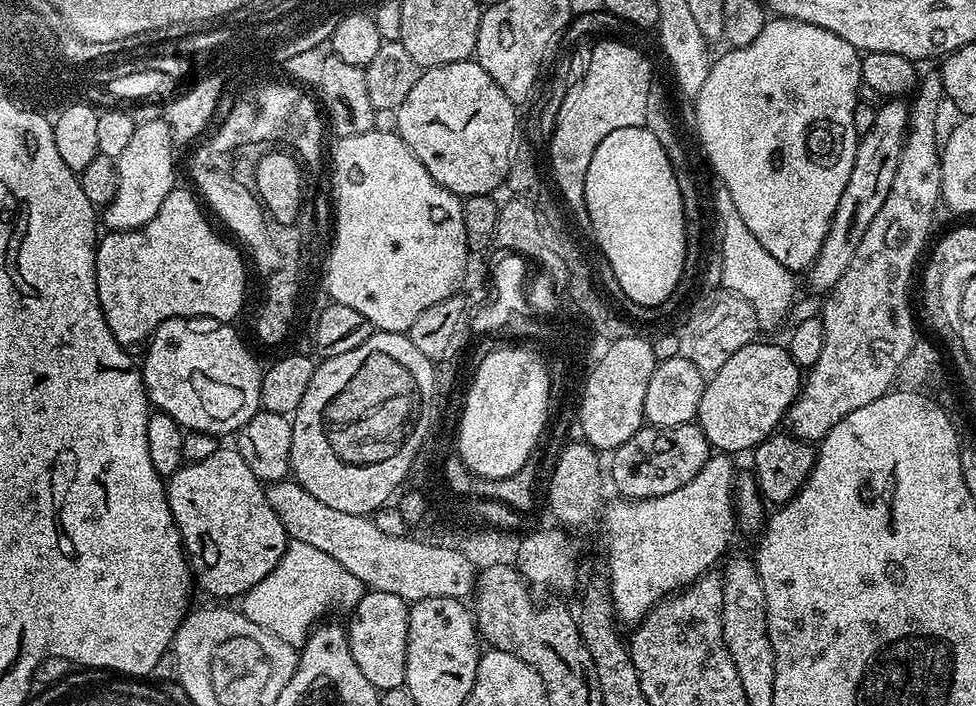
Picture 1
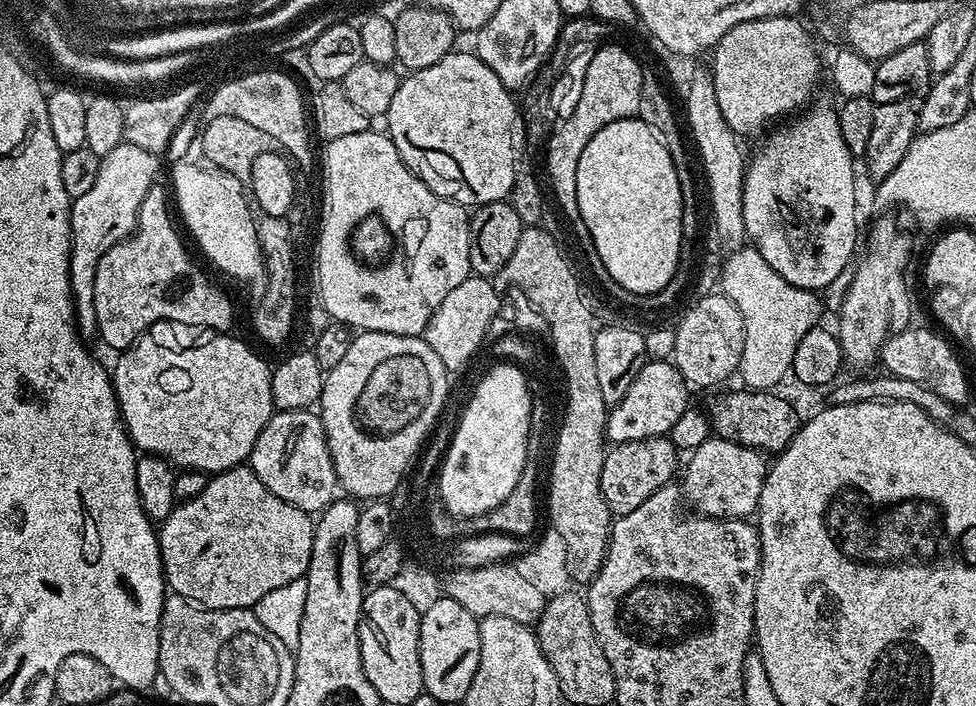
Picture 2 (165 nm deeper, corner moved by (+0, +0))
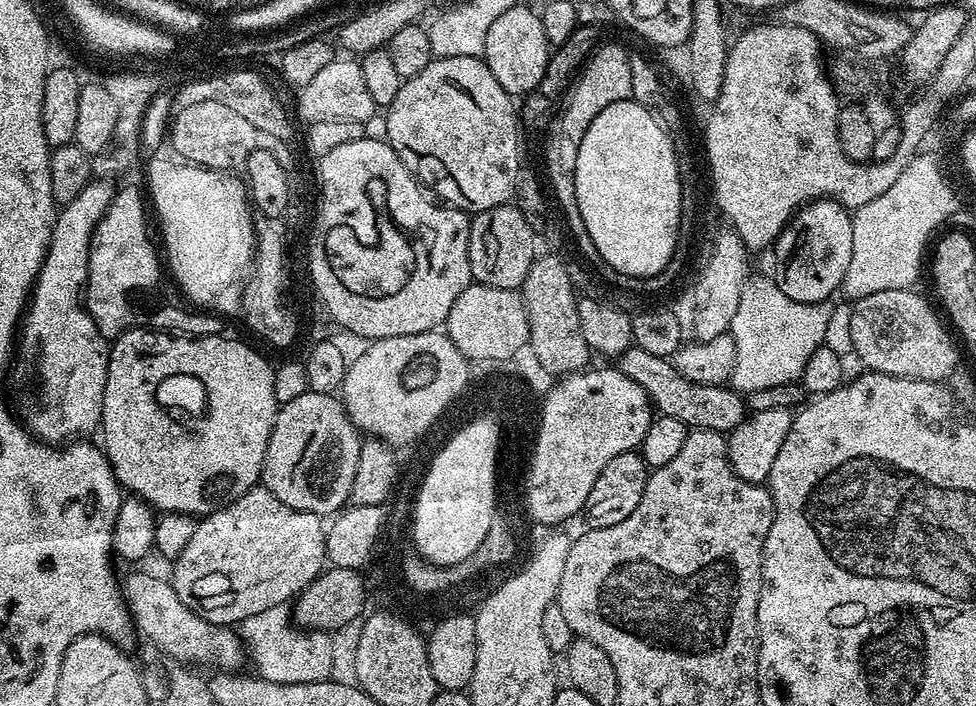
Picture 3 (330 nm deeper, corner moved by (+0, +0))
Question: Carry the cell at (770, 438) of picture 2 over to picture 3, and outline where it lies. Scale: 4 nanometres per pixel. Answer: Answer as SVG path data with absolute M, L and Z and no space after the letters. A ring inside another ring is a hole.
M633 346L618 357L618 367L622 374L626 374L626 378L634 378L634 382L646 390L653 409L659 415L674 418L677 424L685 424L689 430L701 428L727 434L744 421L746 400L741 393L722 384L690 382L690 378L682 375L667 356L650 354L647 350Z

